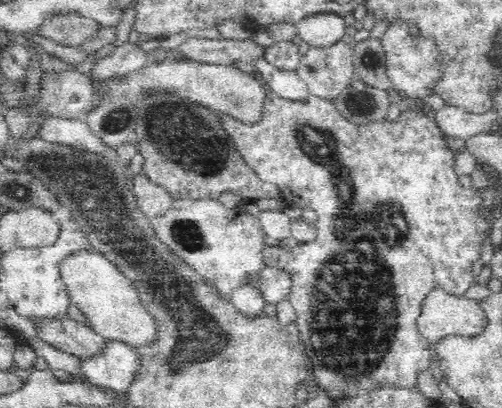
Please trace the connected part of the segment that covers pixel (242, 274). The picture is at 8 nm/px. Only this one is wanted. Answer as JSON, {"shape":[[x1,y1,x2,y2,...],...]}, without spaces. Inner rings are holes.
{"shape":[[184,198,173,199,170,207,161,214,155,215,150,223,162,243,168,245,170,250,180,256,182,260,186,260,196,272,206,278,210,284,216,286,216,289,220,290,226,298,229,299,229,293,235,287,258,282,257,273,265,264,262,250,266,245,256,216,247,212,240,214,238,209,227,208,220,203,220,200]]}

